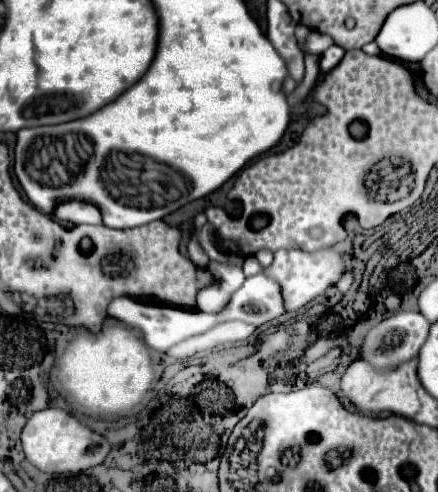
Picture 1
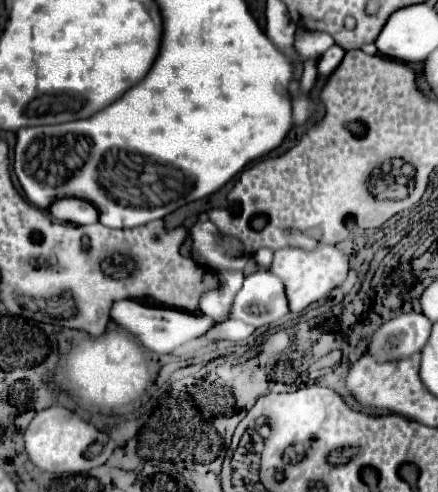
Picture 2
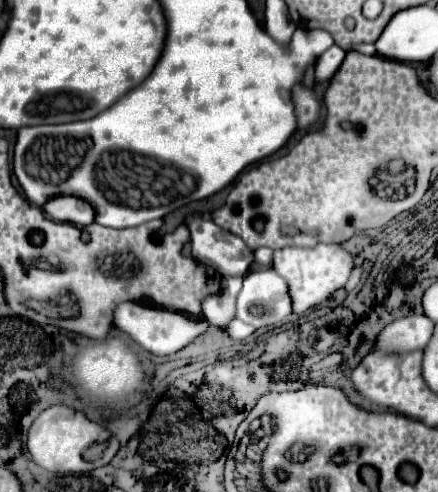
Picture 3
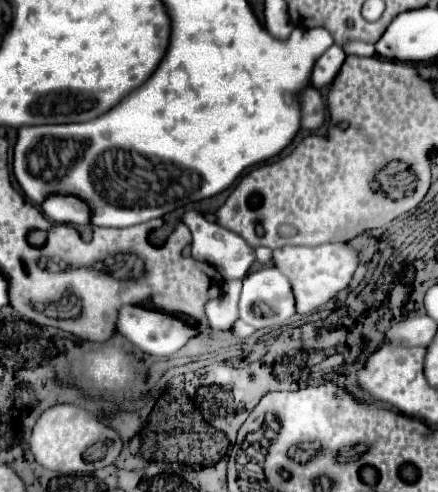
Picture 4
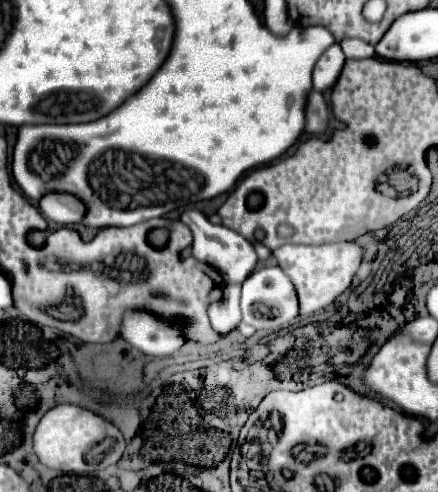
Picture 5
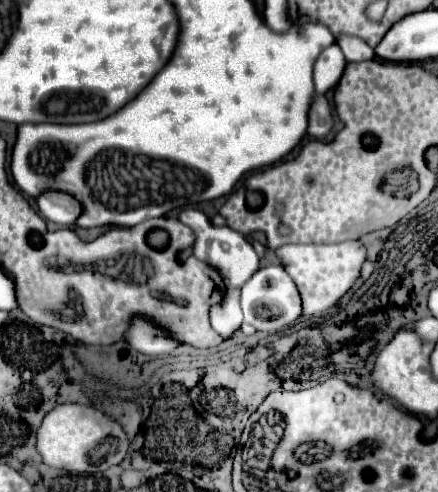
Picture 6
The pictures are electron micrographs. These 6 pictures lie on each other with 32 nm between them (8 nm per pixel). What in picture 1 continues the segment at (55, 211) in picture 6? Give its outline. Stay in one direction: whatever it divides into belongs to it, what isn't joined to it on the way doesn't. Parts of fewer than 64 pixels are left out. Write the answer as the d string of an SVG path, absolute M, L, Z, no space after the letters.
M78 200L58 204L54 216L56 220L66 220L72 224L102 224L100 210L88 202L78 202Z

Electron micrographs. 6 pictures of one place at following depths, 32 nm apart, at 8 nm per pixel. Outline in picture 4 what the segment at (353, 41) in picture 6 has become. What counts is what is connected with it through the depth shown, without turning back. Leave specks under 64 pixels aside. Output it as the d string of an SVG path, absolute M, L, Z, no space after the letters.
M352 42L352 44L346 44L344 50L346 50L346 54L360 54L360 56L372 56L372 54L376 54L374 44L366 44L366 42Z

